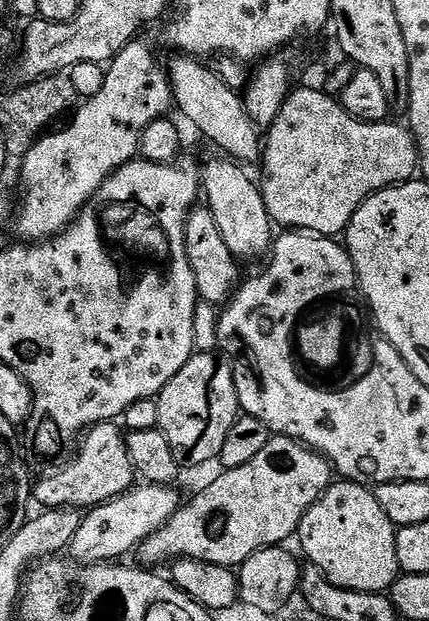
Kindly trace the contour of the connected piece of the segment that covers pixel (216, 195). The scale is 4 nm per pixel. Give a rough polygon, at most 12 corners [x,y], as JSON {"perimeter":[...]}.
{"perimeter":[[222,156],[201,167],[205,205],[239,260],[276,230],[259,183]]}

